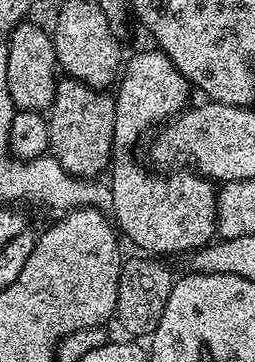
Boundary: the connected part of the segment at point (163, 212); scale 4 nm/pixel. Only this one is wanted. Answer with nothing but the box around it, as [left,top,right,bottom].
[109,50,217,258]

